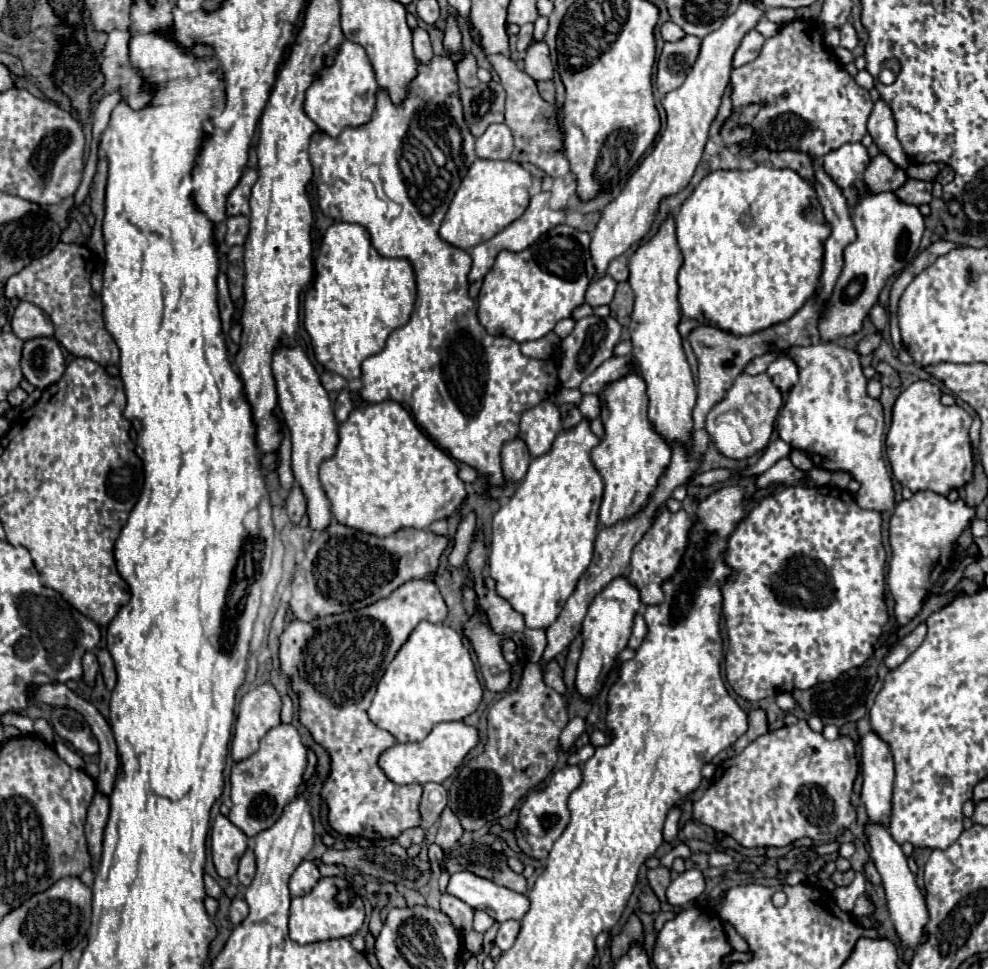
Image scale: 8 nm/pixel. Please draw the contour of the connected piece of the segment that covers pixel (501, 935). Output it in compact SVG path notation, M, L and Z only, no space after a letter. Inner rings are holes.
M505 920L505 922L501 924L501 928L499 928L499 932L497 932L495 944L497 944L503 952L507 952L507 950L515 944L515 938L517 938L517 934L519 934L519 928L521 928L521 924L519 924L517 920Z

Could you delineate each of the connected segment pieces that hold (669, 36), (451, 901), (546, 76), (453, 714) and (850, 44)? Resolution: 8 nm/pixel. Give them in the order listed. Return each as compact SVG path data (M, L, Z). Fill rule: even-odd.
M665 22L665 24L659 28L659 32L661 32L663 40L667 40L667 42L675 42L675 40L681 40L681 38L685 36L685 32L683 32L677 24L673 24L673 22Z
M443 894L441 896L441 912L445 912L451 918L457 932L461 932L461 934L469 932L469 920L473 916L473 910L463 900L459 900L451 894Z
M533 42L527 48L525 72L533 80L551 80L553 78L553 64L551 64L549 48L547 48L545 42Z
M421 622L379 680L369 720L391 732L397 742L421 742L435 724L457 722L473 714L481 696L483 688L461 634L445 624Z
M849 22L841 28L841 46L849 48L849 50L853 50L857 46L857 32Z

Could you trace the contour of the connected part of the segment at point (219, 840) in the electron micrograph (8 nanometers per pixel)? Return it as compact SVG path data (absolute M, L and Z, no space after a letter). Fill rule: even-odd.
M219 814L211 826L211 850L213 864L221 878L231 878L237 874L237 864L249 846L249 838L231 824L223 814Z

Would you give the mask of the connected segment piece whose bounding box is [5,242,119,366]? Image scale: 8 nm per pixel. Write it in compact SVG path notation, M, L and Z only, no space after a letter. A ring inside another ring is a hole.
M59 242L49 254L31 260L31 264L27 264L19 274L11 276L5 284L5 296L27 300L43 308L55 326L55 340L73 356L91 358L101 366L119 364L119 348L103 324L101 298L93 294L89 284L91 272L93 260L87 246Z

